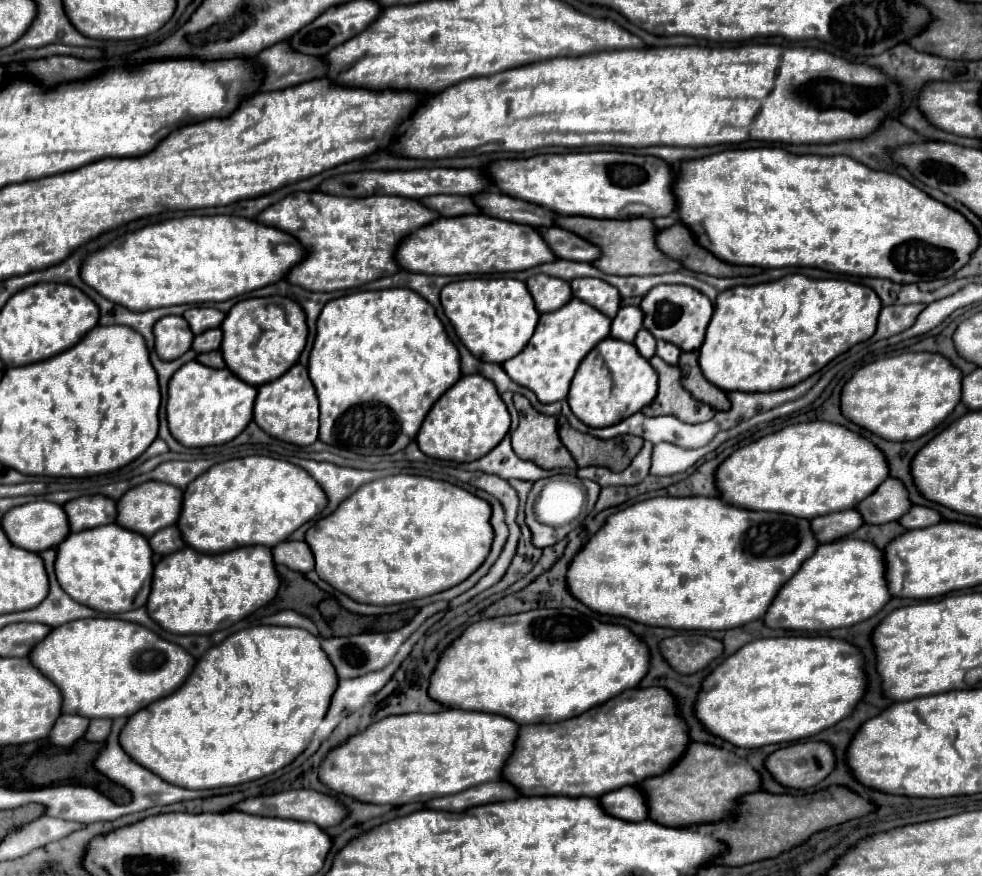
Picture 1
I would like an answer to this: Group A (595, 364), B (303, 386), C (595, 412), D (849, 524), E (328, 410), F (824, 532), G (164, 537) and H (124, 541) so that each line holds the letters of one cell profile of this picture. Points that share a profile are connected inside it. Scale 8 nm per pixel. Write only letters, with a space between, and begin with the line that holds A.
A C
B
D F
E
G
H

